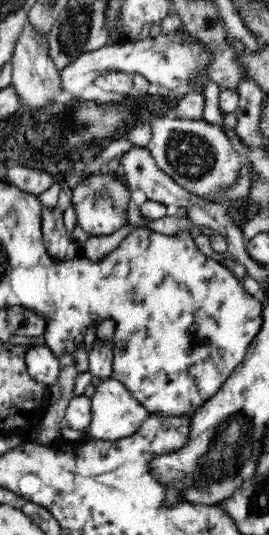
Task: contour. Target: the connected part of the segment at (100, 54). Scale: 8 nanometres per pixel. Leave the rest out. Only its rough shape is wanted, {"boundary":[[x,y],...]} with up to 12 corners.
{"boundary":[[188,33],[109,44],[59,71],[55,105],[101,73],[140,73],[171,89],[207,71]]}

